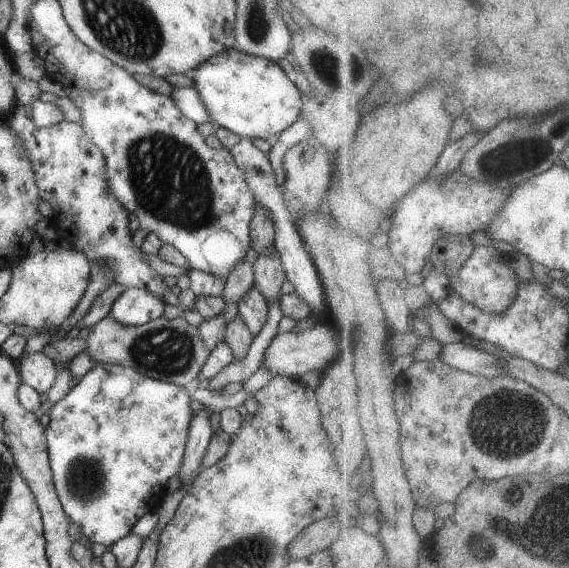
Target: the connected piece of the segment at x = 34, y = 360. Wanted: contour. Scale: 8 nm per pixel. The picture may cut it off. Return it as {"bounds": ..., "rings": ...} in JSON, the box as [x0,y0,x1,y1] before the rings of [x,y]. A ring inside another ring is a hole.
{"bounds":[18,352,57,393],"rings":[[[44,352],[24,355],[20,359],[18,371],[21,383],[33,387],[40,393],[47,392],[57,376],[55,361]]]}

